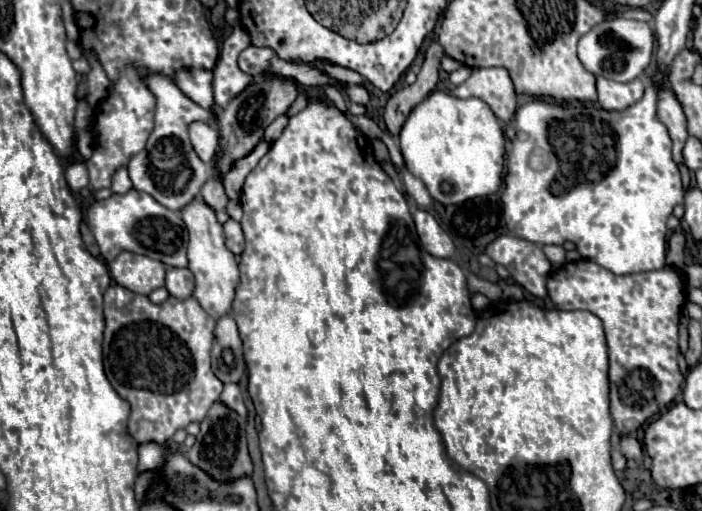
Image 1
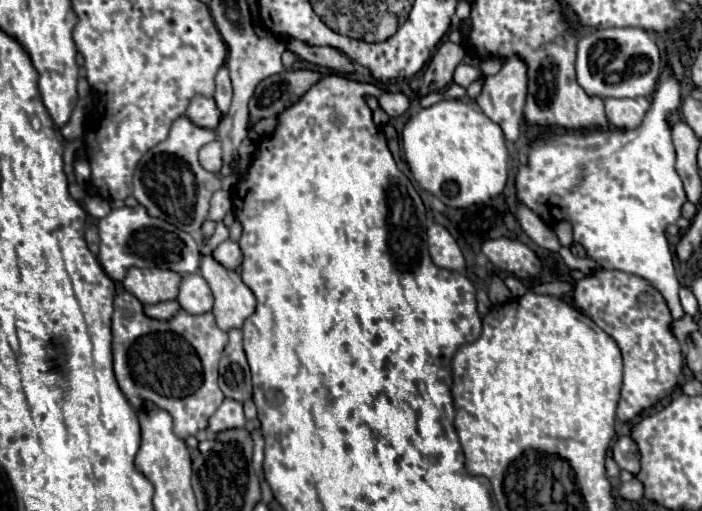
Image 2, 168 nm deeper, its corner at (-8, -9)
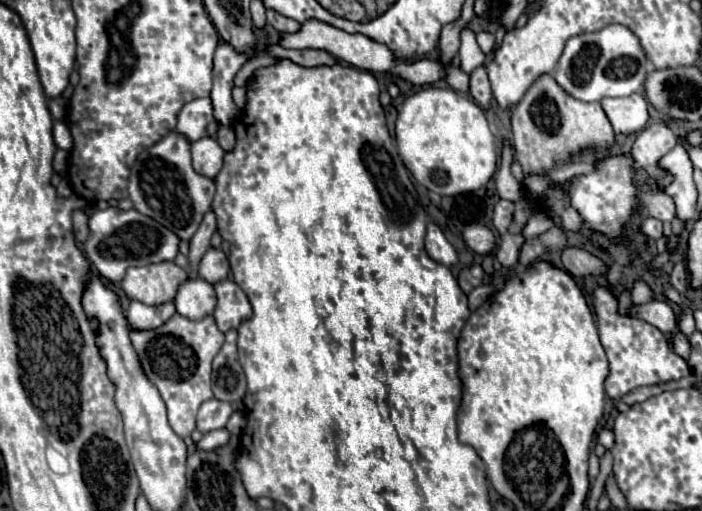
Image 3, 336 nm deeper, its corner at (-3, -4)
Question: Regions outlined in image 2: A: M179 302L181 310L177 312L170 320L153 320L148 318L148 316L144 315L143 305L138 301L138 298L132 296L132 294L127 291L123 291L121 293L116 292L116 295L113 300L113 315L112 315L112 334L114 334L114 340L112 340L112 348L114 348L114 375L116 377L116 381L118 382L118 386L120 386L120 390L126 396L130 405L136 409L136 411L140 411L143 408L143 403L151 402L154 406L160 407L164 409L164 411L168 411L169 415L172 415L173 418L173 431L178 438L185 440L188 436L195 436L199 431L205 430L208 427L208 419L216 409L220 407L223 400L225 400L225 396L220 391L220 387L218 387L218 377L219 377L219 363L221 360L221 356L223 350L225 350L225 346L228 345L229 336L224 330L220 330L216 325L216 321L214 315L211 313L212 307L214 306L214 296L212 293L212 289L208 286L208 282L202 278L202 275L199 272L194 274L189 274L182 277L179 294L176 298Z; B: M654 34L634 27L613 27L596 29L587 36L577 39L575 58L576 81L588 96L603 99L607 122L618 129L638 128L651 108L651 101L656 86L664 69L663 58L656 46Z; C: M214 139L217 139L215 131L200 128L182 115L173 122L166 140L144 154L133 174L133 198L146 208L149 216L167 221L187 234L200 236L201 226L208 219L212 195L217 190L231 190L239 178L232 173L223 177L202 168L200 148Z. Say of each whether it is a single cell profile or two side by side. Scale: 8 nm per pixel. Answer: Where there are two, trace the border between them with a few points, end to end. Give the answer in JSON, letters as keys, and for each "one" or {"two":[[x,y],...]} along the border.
{"A":{"two":[[181,310],[183,309],[194,315],[206,311],[210,312]]},"B":{"two":[[649,98],[638,96],[606,97],[603,99]]},"C":"one"}

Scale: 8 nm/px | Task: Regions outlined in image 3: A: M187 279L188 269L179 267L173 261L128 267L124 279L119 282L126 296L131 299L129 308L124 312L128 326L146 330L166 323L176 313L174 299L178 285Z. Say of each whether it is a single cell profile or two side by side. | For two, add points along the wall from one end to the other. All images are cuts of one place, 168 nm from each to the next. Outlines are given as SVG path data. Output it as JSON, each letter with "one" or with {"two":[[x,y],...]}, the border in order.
{"A":{"two":[[131,300],[136,299],[146,304],[160,304],[169,300],[173,302]]}}

